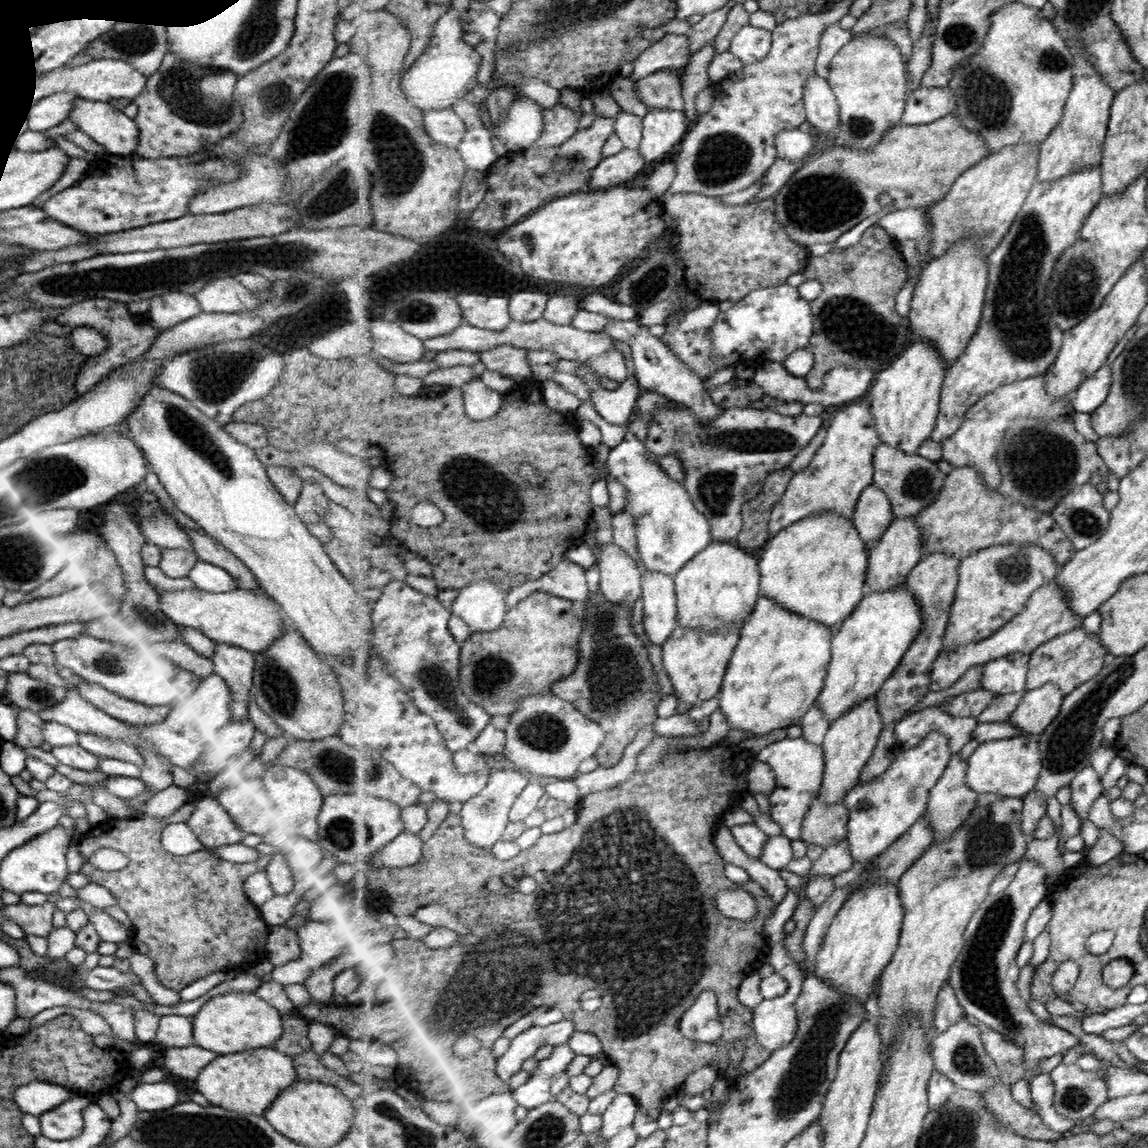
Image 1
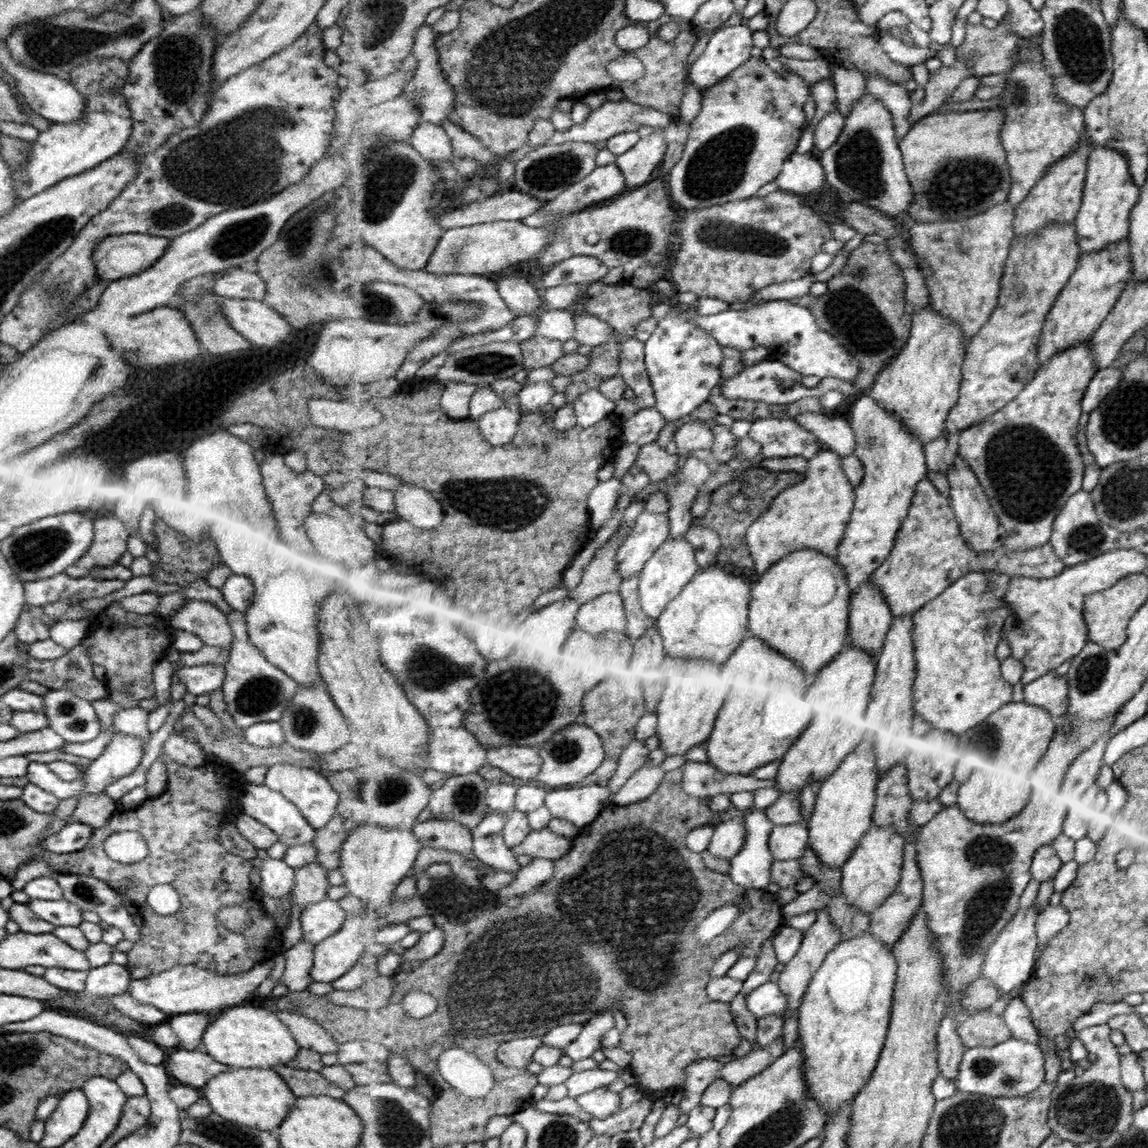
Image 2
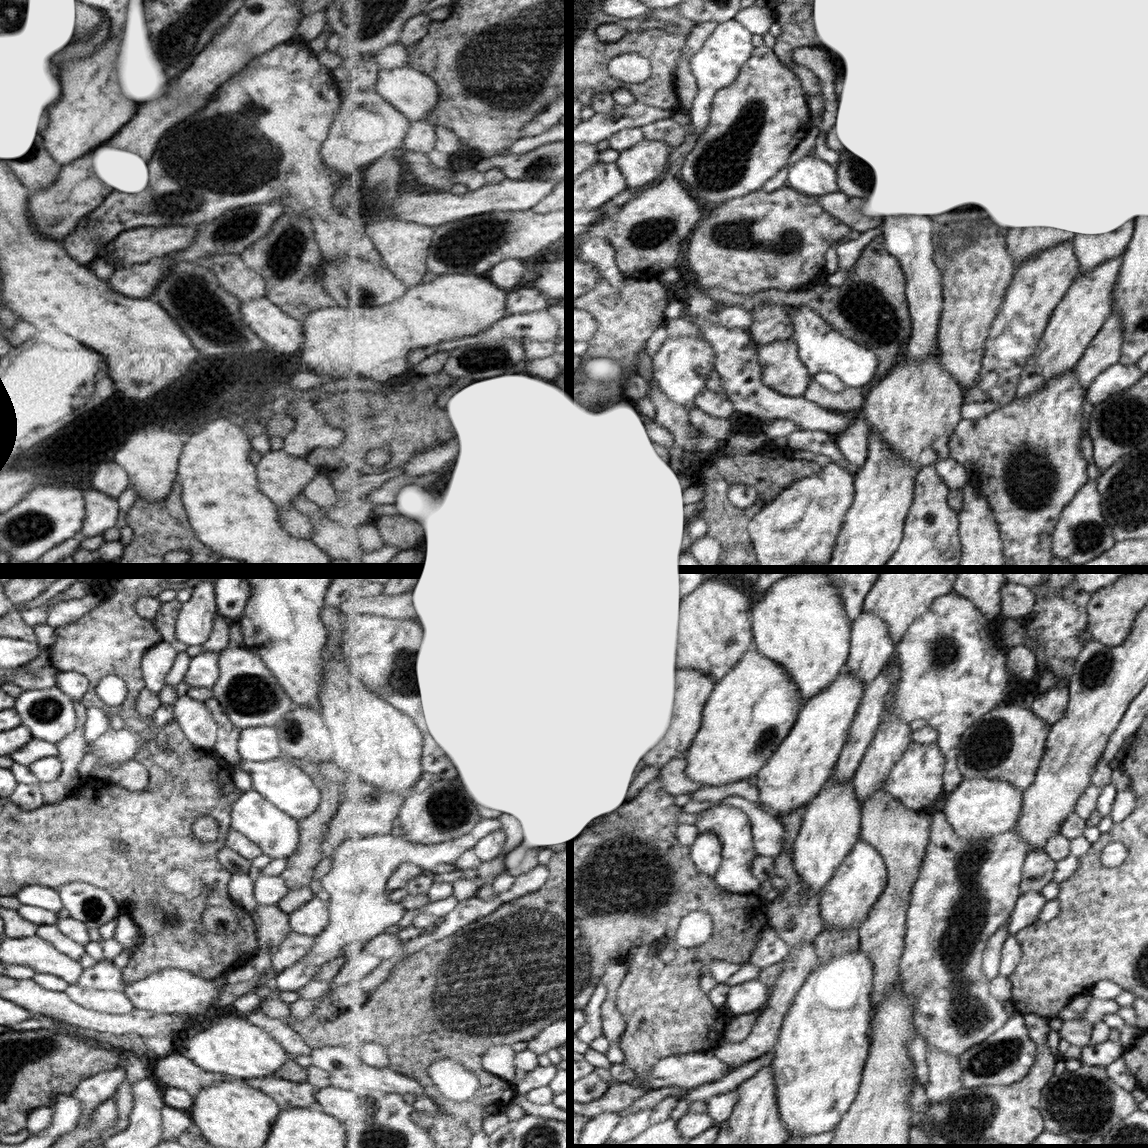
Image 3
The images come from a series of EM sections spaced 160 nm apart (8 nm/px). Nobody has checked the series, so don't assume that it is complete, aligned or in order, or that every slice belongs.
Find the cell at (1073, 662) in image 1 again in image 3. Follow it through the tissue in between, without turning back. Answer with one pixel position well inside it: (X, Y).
(1052, 705)

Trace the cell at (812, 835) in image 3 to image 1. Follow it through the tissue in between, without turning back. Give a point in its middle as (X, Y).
(851, 741)

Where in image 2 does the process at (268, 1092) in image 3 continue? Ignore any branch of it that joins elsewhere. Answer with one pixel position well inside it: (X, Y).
(301, 1083)

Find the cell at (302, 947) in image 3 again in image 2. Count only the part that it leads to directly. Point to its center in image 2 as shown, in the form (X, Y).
(298, 961)

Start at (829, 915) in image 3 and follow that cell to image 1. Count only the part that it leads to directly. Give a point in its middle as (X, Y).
(880, 811)

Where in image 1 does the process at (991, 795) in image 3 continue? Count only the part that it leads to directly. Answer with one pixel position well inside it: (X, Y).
(1010, 768)

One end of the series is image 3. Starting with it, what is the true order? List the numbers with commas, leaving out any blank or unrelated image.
3, 2, 1

